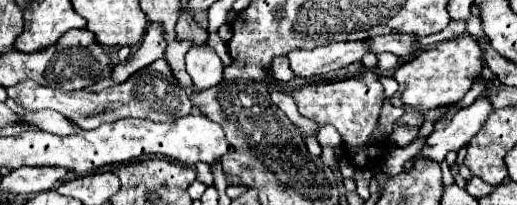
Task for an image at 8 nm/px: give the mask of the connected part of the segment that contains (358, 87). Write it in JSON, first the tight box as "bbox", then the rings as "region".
{"bbox":[291,71,389,169],"region":[[[365,71],[355,77],[335,81],[335,83],[309,83],[299,91],[293,91],[291,97],[297,103],[297,109],[303,117],[319,123],[319,127],[333,125],[343,139],[345,159],[357,169],[375,169],[385,163],[389,147],[385,141],[373,137],[379,127],[379,113],[383,105],[383,85],[379,83],[377,73]]]}

